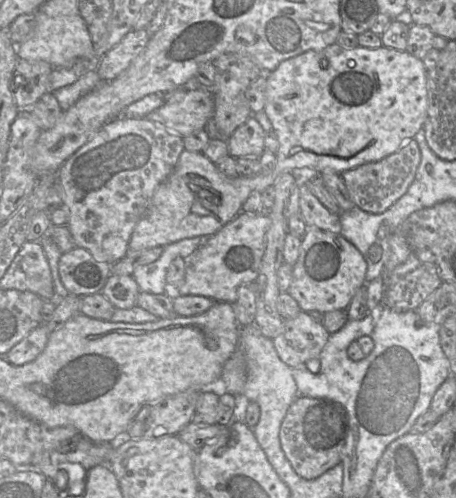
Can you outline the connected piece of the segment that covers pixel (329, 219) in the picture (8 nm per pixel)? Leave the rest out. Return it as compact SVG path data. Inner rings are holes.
M306 184L299 187L299 206L308 228L315 227L333 234L341 233L339 215L326 208Z

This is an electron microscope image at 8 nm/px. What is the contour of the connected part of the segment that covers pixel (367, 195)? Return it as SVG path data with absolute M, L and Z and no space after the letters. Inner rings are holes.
M411 139L395 153L379 161L366 163L343 172L341 175L349 196L357 207L372 214L381 214L407 192L415 179L420 162L420 149L416 141Z

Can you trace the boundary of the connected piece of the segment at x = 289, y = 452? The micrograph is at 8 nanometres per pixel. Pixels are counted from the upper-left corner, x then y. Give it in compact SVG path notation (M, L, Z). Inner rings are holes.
M299 395L287 410L279 437L282 450L294 471L306 480L313 480L342 462L348 430L347 414L340 404Z

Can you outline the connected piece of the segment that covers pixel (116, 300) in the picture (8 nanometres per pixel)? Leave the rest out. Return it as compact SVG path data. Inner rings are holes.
M111 275L101 294L117 309L130 309L136 306L139 287L130 275Z

